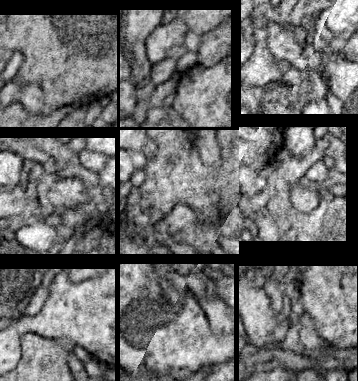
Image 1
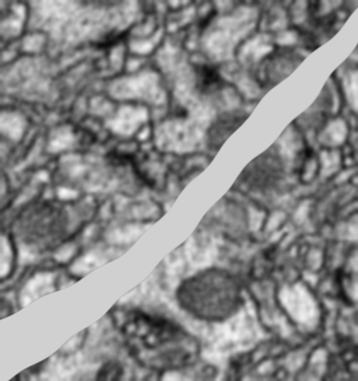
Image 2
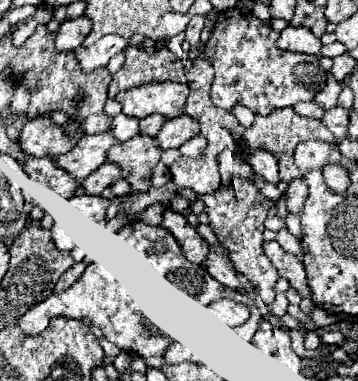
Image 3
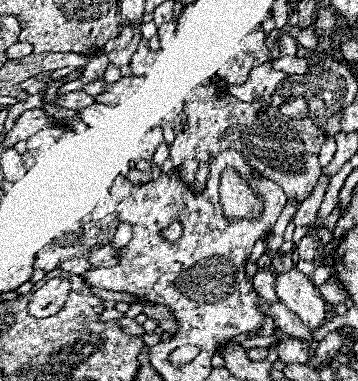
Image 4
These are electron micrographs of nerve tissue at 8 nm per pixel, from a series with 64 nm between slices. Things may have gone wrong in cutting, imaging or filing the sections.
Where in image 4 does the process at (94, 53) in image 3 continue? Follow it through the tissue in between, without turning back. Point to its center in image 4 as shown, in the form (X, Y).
(19, 50)

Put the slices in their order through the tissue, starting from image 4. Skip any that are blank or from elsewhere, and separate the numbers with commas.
4, 2, 1, 3

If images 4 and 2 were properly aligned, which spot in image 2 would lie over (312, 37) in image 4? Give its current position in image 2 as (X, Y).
(305, 7)

